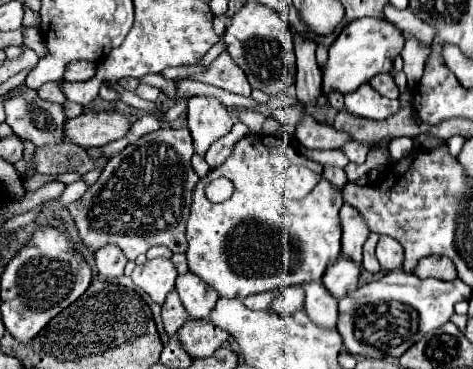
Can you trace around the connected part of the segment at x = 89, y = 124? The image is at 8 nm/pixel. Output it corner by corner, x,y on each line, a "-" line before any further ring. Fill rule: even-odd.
87,112
65,122
63,134
75,146
85,150
105,146
129,130
129,120
119,112

